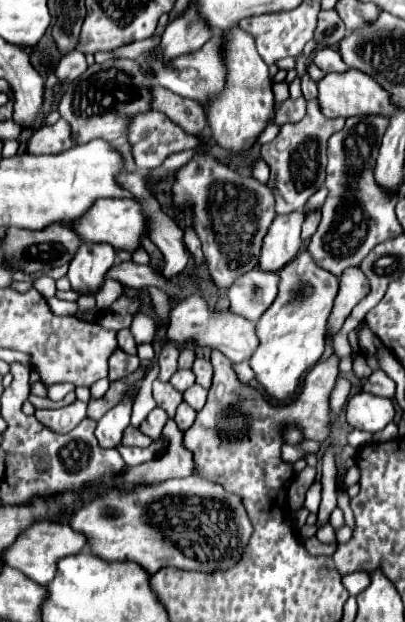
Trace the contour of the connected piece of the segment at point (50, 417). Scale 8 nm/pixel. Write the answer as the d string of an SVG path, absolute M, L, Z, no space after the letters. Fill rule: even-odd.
M75 399L71 405L63 407L63 409L43 409L43 411L35 411L35 417L47 425L49 429L57 431L57 433L69 433L71 429L75 429L79 425L79 421L83 421L87 405L79 399Z

